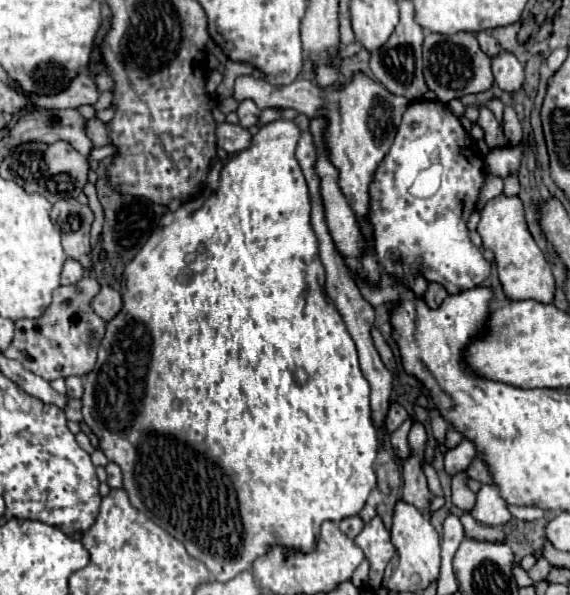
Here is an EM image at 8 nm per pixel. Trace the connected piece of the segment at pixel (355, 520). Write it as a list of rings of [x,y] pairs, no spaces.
[[[349,516],[349,518],[343,518],[343,520],[339,522],[341,532],[347,534],[349,538],[355,538],[355,536],[361,532],[363,526],[365,526],[365,522],[363,522],[359,516]]]

